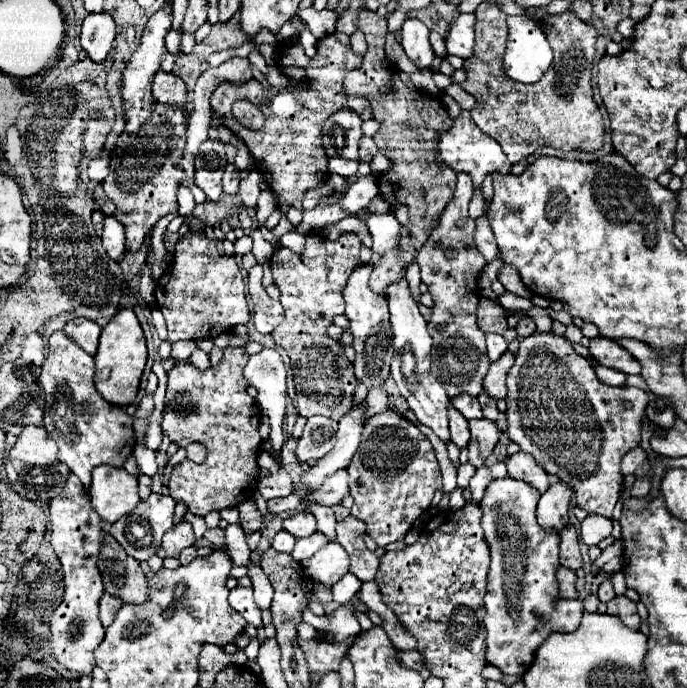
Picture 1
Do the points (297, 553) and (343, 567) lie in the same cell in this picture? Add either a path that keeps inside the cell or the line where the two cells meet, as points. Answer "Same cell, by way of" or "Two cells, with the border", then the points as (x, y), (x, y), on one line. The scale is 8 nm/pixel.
Two cells, with the border (303, 564), (305, 561), (308, 561), (311, 557), (313, 557), (315, 553), (318, 553), (323, 547), (325, 547), (327, 543), (330, 542)

